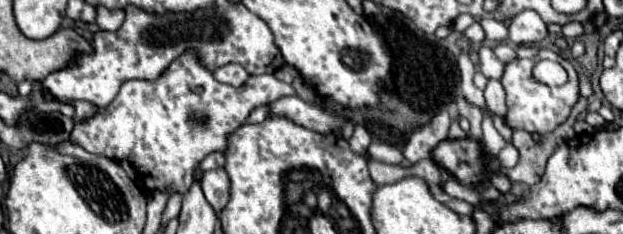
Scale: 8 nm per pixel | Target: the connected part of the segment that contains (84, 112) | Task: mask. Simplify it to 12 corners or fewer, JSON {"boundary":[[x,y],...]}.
{"boundary":[[70,101],[74,123],[82,123],[98,113],[88,101]]}

